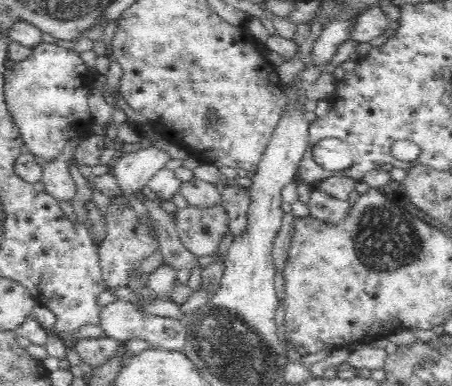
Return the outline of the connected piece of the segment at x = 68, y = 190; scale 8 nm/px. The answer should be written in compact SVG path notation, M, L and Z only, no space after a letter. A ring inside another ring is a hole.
M74 137L54 157L34 155L34 161L40 168L40 180L44 184L44 191L52 194L58 202L68 201L76 191L76 182L71 174L72 152L76 142L81 138Z

